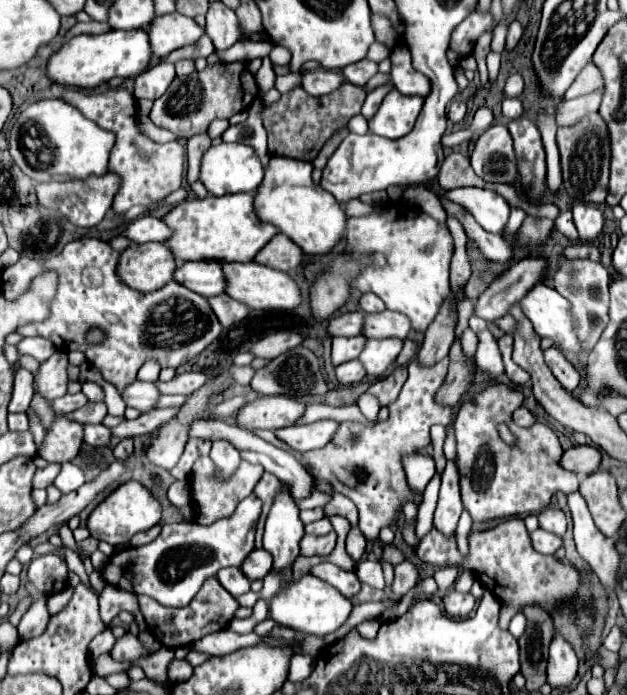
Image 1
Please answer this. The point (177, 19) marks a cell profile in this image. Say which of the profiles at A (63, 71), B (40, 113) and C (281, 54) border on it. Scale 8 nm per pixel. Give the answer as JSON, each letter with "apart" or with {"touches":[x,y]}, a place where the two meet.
{"A":{"touches":[150,42]},"B":"apart","C":"apart"}

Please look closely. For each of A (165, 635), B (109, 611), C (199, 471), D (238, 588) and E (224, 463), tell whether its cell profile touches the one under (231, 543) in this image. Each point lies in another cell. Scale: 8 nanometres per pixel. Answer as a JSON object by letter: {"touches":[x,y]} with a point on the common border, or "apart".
{"A":{"touches":[177,607]},"B":{"touches":[122,589]},"C":{"touches":[222,517]},"D":{"touches":[226,567]},"E":"apart"}

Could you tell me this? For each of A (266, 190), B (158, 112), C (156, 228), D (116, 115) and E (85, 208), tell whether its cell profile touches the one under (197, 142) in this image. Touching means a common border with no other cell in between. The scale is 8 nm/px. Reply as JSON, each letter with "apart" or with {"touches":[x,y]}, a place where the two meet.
{"A":"apart","B":{"touches":[196,134]},"C":"apart","D":{"touches":[185,161]},"E":"apart"}

